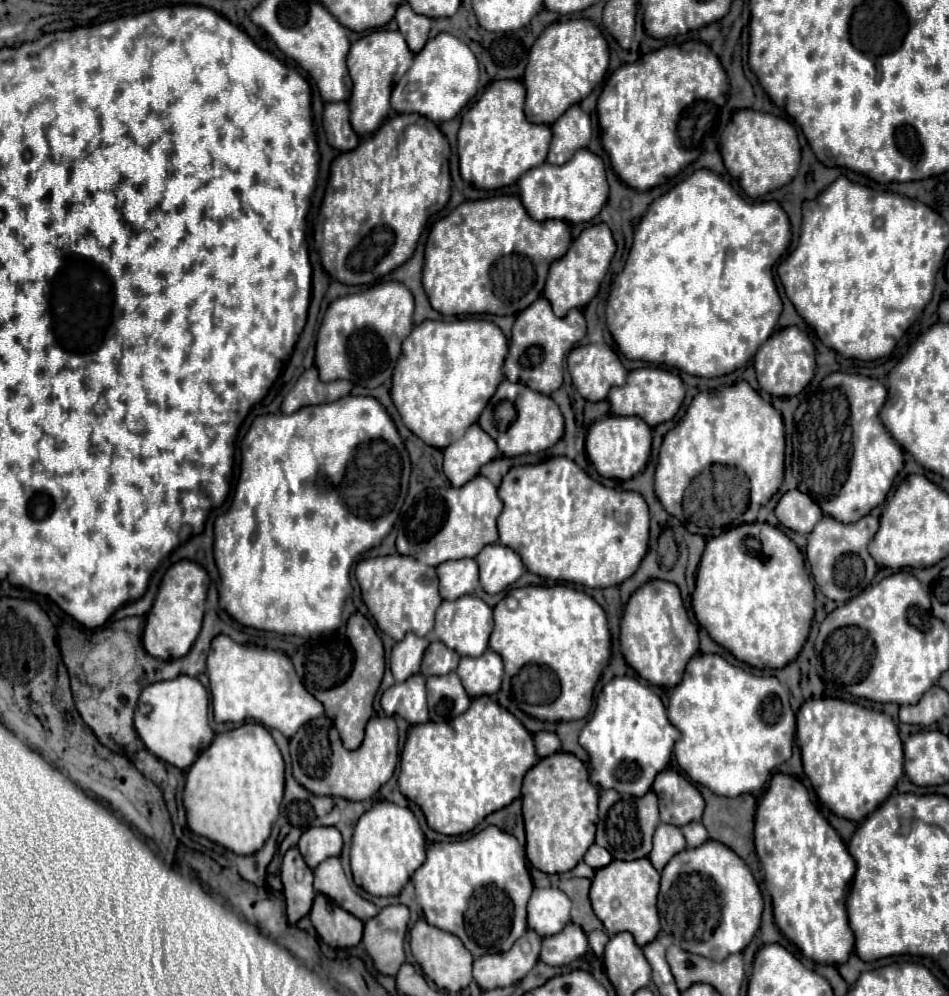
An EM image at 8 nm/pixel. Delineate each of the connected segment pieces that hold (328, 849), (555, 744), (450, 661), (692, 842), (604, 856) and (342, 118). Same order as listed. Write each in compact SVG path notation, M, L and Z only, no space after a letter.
M309 828L299 840L299 852L303 852L305 864L313 870L323 860L341 854L341 832L337 828Z
M543 730L543 732L535 734L535 748L537 748L539 758L543 758L543 756L551 756L551 754L559 752L561 750L561 742L559 742L555 732Z
M433 640L425 652L421 674L427 678L427 676L443 676L447 672L453 672L459 664L459 658L461 656L455 650L449 650L443 642Z
M691 822L691 824L683 826L681 830L687 840L687 848L697 848L699 844L703 844L707 840L707 830L701 822Z
M593 844L589 850L587 850L587 854L585 854L585 858L583 858L591 868L603 868L603 866L607 866L613 858L611 858L611 854L605 850L605 848L601 848L601 846L597 846L597 844Z
M329 102L325 104L323 126L329 144L339 152L349 152L357 148L359 136L349 124L349 106L347 102Z

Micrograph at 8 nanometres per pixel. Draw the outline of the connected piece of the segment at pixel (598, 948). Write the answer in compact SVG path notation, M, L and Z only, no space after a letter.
M593 930L591 934L587 934L587 938L589 938L591 950L593 950L597 956L601 956L601 954L603 954L603 948L605 948L605 944L607 944L607 940L609 940L609 934L605 934L603 930Z

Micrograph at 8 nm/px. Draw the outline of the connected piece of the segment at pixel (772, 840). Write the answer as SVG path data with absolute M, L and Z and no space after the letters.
M775 774L755 814L755 846L764 873L764 886L773 898L777 928L809 960L821 964L843 964L851 956L855 936L849 928L846 892L855 874L855 860L847 852L835 828L811 804L807 788L793 776Z

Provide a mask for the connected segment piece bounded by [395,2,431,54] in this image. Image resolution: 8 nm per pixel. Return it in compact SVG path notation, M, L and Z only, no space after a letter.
M403 2L397 8L395 20L399 24L399 32L403 34L403 38L407 40L407 46L411 48L411 52L419 52L427 38L429 38L429 28L431 28L431 20L427 16L419 16L411 10L411 6L407 2Z

